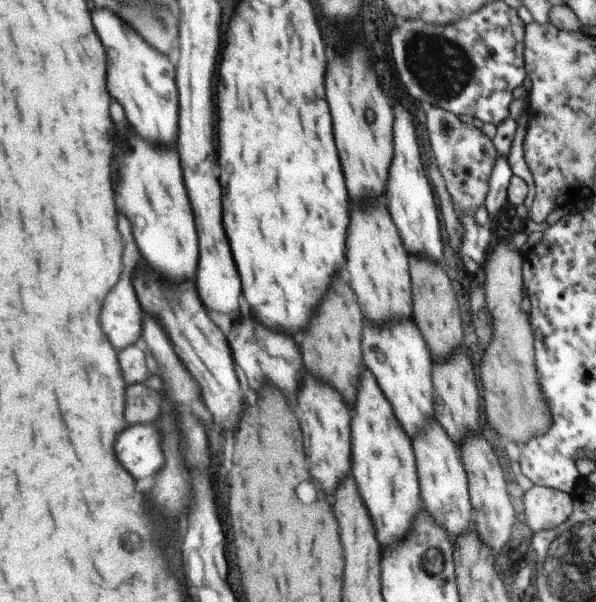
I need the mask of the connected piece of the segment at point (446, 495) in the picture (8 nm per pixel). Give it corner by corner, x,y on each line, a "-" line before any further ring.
429,422
423,430
419,430
413,440
413,446
415,446
417,468
419,468
421,504
435,518
435,522
447,530
451,542
455,544
457,536
463,536
463,532
475,528
469,480
467,480
465,466
461,462
461,450
439,422

